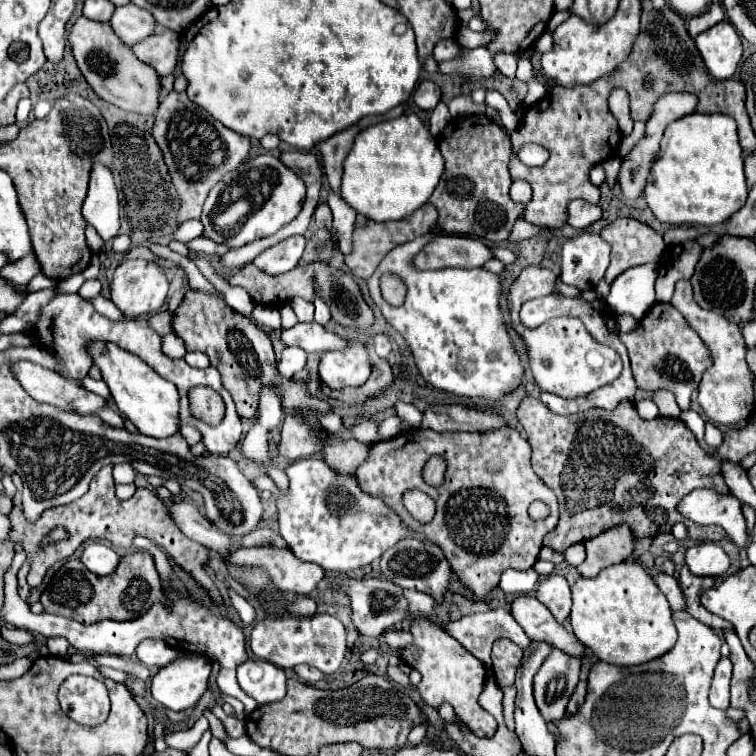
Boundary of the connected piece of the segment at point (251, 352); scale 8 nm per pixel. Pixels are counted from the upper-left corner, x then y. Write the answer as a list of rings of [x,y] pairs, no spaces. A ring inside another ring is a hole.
[[[187,291],[181,307],[171,317],[173,331],[185,341],[187,351],[203,351],[221,373],[223,387],[231,393],[239,417],[251,419],[257,413],[259,389],[275,381],[275,355],[263,329],[251,319],[235,313],[221,297],[201,291]]]

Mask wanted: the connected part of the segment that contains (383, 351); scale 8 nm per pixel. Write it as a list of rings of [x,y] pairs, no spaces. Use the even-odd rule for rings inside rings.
[[[377,335],[375,337],[375,351],[381,359],[387,359],[387,355],[391,351],[391,341],[389,341],[387,335]]]

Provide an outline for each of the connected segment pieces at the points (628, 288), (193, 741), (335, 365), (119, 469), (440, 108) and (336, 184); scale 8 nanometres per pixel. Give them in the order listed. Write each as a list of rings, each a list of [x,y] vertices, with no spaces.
[[[647,263],[639,267],[631,267],[623,271],[615,281],[611,283],[611,291],[607,295],[607,305],[613,313],[629,313],[637,321],[643,319],[643,313],[655,305],[655,277],[657,277],[657,265]]]
[[[202,716],[189,731],[177,731],[177,733],[167,735],[167,745],[169,745],[169,747],[183,749],[183,751],[189,751],[191,747],[197,745],[197,741],[201,739],[203,733],[209,728],[209,722]]]
[[[349,339],[341,351],[325,351],[319,363],[319,377],[331,389],[359,387],[371,375],[371,361],[365,343]]]
[[[129,463],[115,464],[113,467],[113,478],[115,483],[133,483],[135,470]]]
[[[441,101],[441,103],[437,105],[437,109],[431,113],[431,119],[429,119],[429,129],[431,129],[431,133],[437,137],[437,135],[447,127],[449,119],[451,119],[449,109],[447,109],[447,105]]]
[[[349,127],[333,137],[329,137],[325,143],[321,143],[321,163],[323,163],[323,171],[325,177],[331,185],[331,189],[339,195],[339,187],[341,187],[341,173],[343,173],[343,159],[347,157],[347,153],[353,147],[353,139],[357,137],[359,129],[357,127]]]

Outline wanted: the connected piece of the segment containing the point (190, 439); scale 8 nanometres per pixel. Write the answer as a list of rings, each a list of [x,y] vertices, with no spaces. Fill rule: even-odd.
[[[185,425],[180,428],[180,433],[183,435],[190,447],[201,441],[201,433],[193,425]]]

